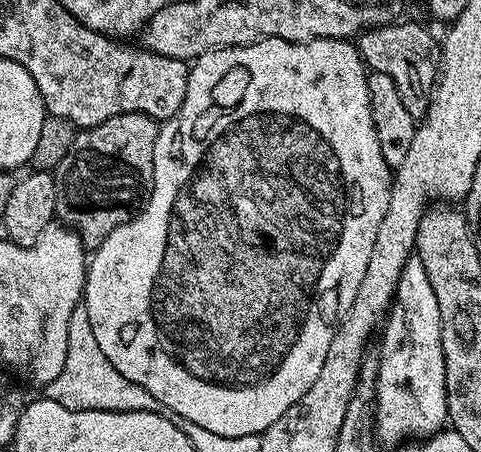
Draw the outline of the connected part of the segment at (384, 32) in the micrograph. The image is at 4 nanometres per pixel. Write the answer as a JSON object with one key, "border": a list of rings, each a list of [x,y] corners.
{"border":[[[398,20],[364,30],[355,40],[357,52],[366,67],[377,73],[387,74],[395,83],[399,98],[415,121],[425,116],[430,106],[433,88],[440,75],[440,43],[432,34],[415,22]]]}

